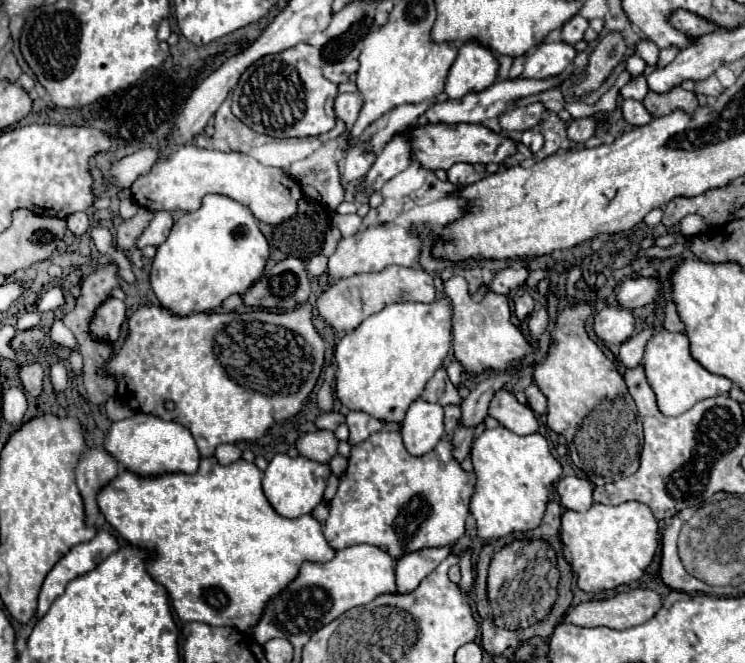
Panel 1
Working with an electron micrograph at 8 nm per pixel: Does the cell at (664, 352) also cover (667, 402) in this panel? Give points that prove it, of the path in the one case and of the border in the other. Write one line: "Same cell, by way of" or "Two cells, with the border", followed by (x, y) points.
Same cell, by way of (666, 364), (673, 381)

